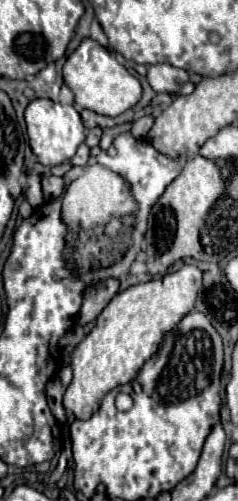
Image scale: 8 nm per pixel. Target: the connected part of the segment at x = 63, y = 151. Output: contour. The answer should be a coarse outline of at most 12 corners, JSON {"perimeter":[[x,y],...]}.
{"perimeter":[[33,99],[25,109],[37,161],[69,161],[85,141],[73,105]]}

